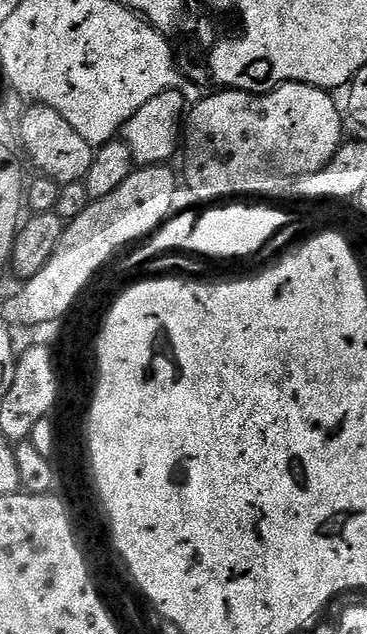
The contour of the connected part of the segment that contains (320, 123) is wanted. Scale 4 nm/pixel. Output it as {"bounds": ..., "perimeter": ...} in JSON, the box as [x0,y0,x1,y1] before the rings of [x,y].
{"bounds":[181,83,345,201],"perimeter":[[[281,83],[273,90],[262,93],[230,89],[219,89],[216,92],[216,95],[204,94],[186,112],[185,126],[181,131],[181,179],[187,182],[195,199],[223,201],[226,195],[253,197],[258,190],[271,188],[276,180],[284,176],[315,170],[324,159],[333,157],[345,142],[345,115],[340,104],[339,107],[335,104],[331,96],[334,94],[330,90],[308,83]]]}

